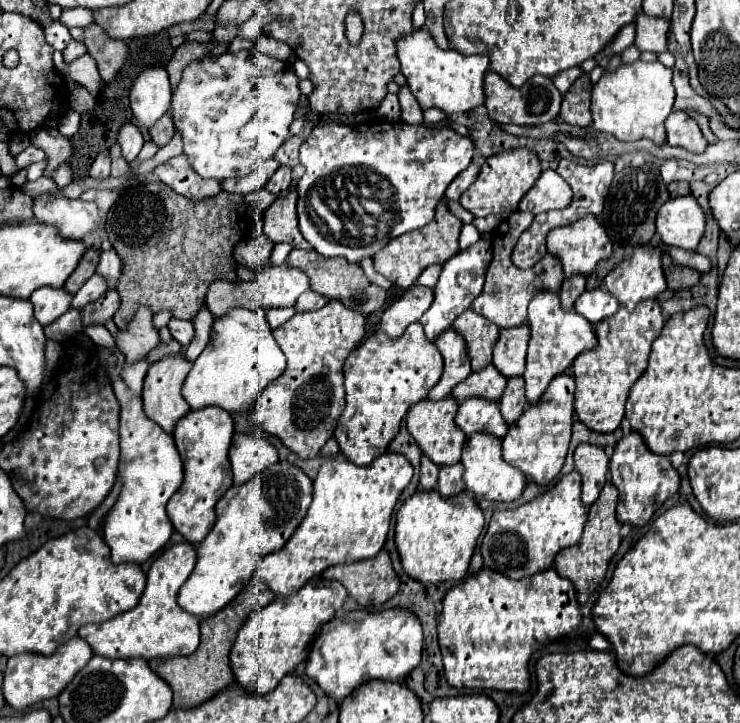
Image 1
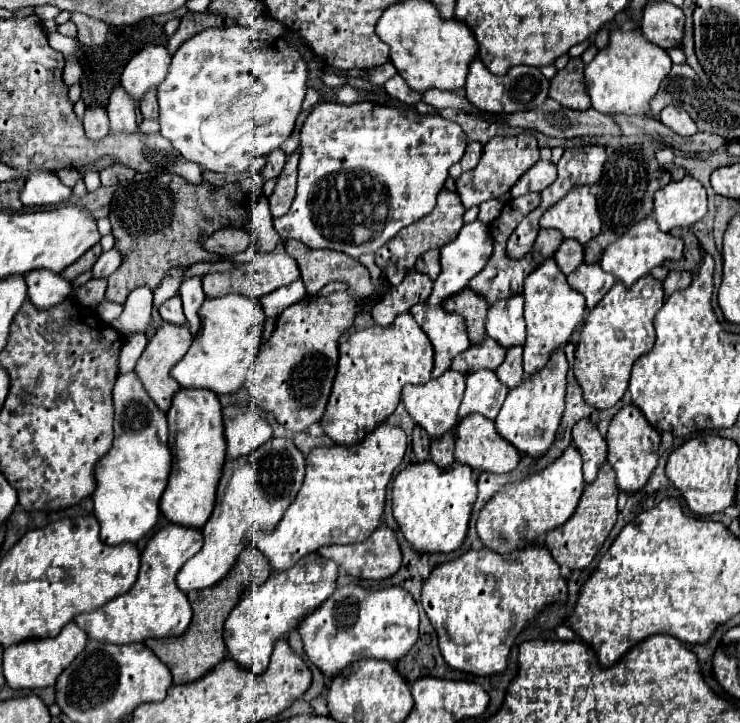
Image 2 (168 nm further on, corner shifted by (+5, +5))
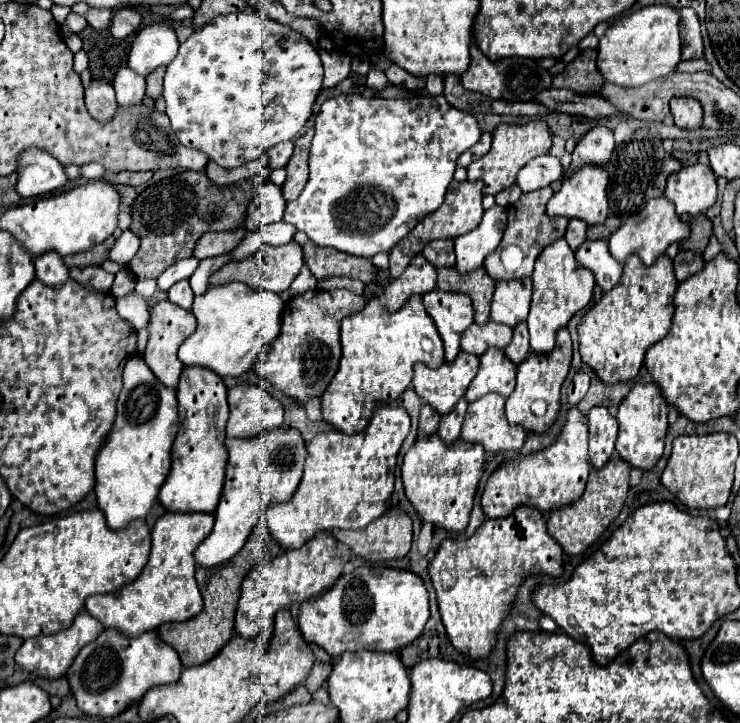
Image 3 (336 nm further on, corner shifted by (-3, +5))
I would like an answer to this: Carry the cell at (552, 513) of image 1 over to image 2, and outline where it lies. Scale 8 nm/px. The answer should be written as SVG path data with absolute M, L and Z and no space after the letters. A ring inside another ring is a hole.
M568 446L560 458L556 458L544 470L530 474L522 482L506 484L496 496L492 496L478 514L478 536L486 548L498 554L510 554L516 548L522 548L526 542L542 540L546 532L562 526L574 514L582 492L582 456L574 446Z

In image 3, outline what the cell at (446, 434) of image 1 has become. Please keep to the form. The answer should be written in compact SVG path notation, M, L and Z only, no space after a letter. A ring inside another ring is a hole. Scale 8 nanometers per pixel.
M460 352L454 362L442 364L442 368L438 370L430 370L424 364L416 364L412 388L438 414L450 414L454 412L458 400L466 394L476 372L478 358Z

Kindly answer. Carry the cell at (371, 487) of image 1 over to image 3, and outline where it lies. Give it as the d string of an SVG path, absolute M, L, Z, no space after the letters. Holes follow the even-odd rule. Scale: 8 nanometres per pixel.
M382 404L368 428L348 436L338 430L316 434L308 442L308 458L302 482L286 504L272 504L266 510L266 522L272 538L284 550L296 550L318 532L358 530L380 518L388 510L388 498L394 490L394 470L398 452L410 432L410 416L398 404Z

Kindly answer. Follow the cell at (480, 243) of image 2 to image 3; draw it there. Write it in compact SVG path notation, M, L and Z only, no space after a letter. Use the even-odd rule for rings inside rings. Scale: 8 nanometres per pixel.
M494 206L484 212L482 222L468 232L466 236L458 236L454 240L456 246L456 270L464 276L478 270L488 254L492 254L506 226L506 210L502 206Z

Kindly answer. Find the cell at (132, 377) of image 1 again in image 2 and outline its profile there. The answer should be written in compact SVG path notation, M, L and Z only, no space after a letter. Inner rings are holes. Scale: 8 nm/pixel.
M142 332L132 334L132 336L126 338L126 342L122 346L122 352L120 352L120 372L134 370L134 360L142 354L146 344L148 344L148 338Z

